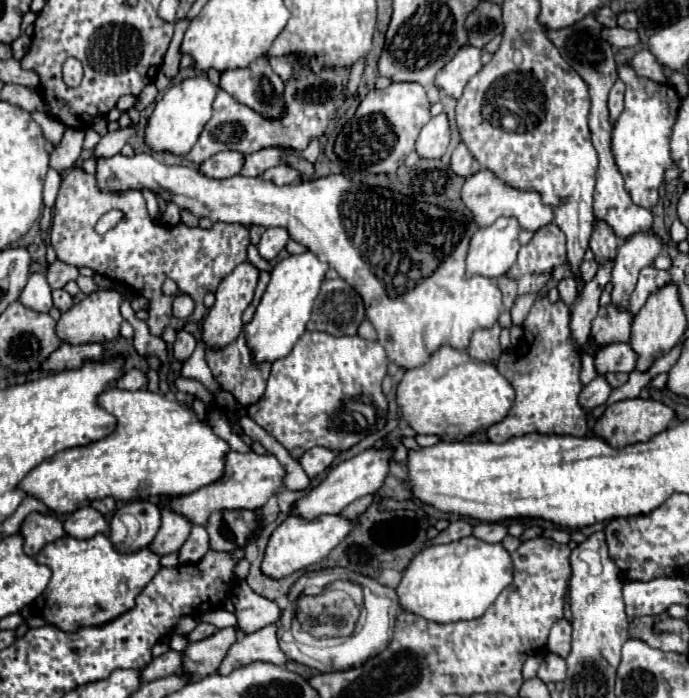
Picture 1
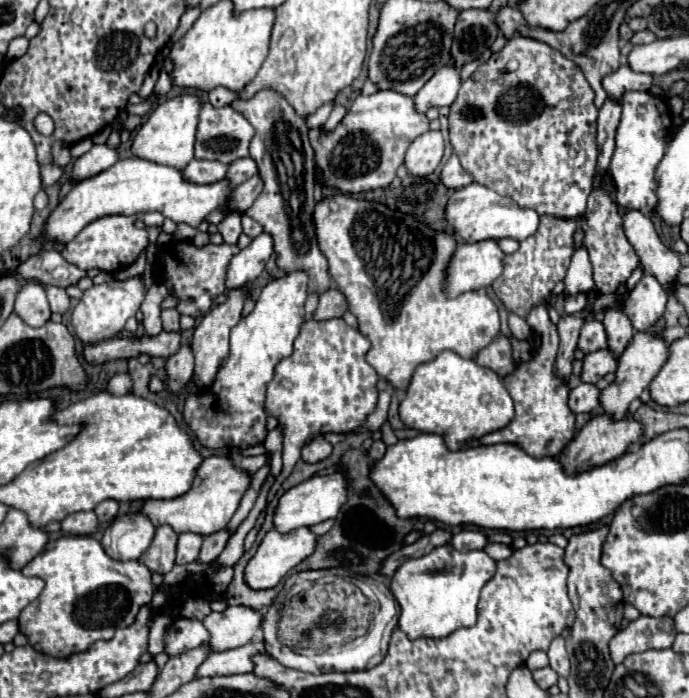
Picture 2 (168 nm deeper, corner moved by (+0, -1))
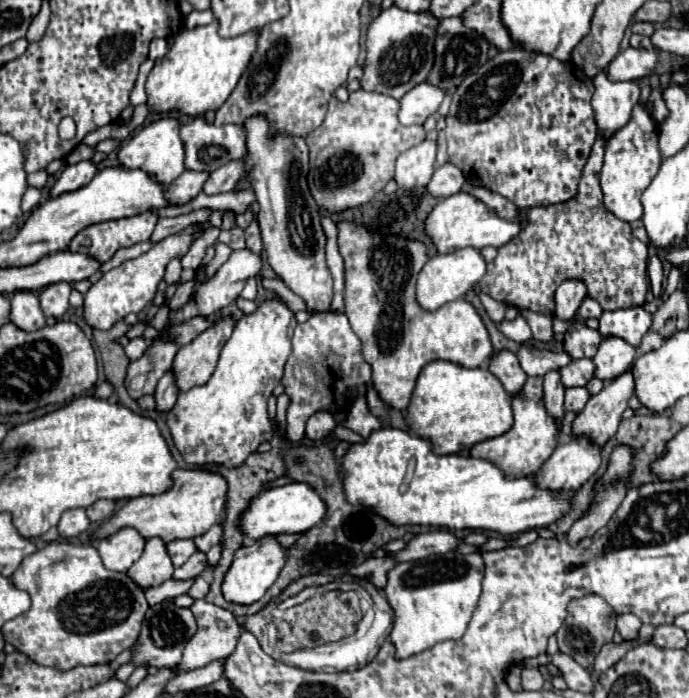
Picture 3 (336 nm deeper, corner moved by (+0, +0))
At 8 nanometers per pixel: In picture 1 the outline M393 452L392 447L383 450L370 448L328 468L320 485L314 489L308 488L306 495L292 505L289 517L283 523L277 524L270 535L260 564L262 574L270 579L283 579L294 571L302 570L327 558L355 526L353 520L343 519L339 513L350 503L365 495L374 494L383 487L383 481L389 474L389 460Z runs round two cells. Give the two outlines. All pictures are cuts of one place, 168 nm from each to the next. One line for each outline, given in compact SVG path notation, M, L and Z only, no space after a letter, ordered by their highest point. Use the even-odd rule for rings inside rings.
M370 448L358 453L355 457L343 460L338 465L332 465L326 471L324 479L320 481L317 487L308 488L306 495L300 497L292 508L289 516L300 516L303 519L316 519L321 515L339 515L347 505L365 497L365 495L374 494L380 487L383 487L383 481L389 474L389 460L393 456L394 448Z
M321 515L316 519L303 519L300 516L289 516L276 529L266 545L264 558L260 569L263 575L270 579L283 579L319 562L329 556L336 546L339 546L348 533L354 529L353 520L343 519L339 515Z

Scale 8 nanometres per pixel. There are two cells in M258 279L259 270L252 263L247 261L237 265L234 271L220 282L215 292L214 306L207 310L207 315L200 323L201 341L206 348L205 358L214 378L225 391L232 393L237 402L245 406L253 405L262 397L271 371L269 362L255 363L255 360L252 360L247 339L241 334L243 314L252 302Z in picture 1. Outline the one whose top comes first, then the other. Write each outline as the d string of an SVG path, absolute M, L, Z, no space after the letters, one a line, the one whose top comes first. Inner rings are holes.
M250 262L237 265L230 275L226 276L218 286L215 297L216 301L211 309L207 310L207 315L203 318L200 326L202 328L202 344L205 348L221 349L228 346L232 341L241 335L243 326L243 314L254 297L259 270Z
M243 334L221 349L207 348L205 350L205 358L216 381L220 383L225 391L232 393L233 397L241 405L251 406L262 397L264 390L266 390L271 364L269 362L255 363L255 360L252 360L247 339Z

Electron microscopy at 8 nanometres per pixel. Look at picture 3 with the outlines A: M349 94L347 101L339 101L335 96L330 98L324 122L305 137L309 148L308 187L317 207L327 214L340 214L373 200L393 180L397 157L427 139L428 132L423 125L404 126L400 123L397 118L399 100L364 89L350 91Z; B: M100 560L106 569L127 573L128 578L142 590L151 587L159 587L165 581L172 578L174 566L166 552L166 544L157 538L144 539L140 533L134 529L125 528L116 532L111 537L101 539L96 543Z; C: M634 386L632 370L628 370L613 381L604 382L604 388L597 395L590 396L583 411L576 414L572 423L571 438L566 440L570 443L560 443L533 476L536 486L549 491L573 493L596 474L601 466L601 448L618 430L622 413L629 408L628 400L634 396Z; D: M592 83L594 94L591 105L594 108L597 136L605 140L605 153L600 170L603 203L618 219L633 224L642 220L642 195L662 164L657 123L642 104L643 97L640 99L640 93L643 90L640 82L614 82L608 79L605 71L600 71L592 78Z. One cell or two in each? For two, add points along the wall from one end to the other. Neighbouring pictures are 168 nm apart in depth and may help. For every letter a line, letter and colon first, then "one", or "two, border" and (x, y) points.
A: one
B: two, border (147, 540), (139, 556), (127, 569), (127, 572)
C: two, border (571, 438), (577, 436), (587, 437), (600, 448)
D: two, border (641, 103), (639, 102), (633, 108), (627, 122), (605, 142)

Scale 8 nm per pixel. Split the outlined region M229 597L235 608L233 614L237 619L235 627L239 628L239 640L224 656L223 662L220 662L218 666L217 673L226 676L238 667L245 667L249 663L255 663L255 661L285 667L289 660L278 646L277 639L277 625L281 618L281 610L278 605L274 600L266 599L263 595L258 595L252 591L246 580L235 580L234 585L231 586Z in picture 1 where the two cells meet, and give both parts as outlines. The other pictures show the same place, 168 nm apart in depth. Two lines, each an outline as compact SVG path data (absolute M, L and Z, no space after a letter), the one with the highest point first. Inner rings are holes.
M235 580L229 597L232 600L239 634L256 632L267 625L279 623L281 610L274 600L266 599L250 589L246 580Z
M277 624L267 625L256 632L239 634L239 640L224 656L217 673L226 676L238 667L245 667L255 661L285 667L289 660L278 643Z

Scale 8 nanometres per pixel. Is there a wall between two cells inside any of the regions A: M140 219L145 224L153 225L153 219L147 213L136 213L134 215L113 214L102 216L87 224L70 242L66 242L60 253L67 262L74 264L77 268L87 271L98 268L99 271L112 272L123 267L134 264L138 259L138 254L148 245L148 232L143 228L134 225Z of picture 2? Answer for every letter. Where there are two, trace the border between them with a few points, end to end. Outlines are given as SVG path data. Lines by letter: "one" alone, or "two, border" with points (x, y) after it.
A: one

